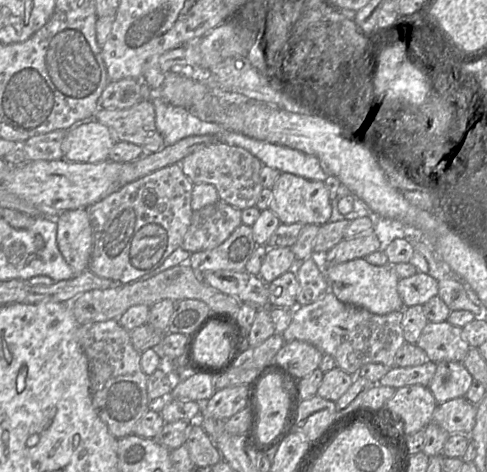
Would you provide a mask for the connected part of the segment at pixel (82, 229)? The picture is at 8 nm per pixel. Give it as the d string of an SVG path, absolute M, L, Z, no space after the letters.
M86 208L67 210L55 219L57 244L74 275L86 271L93 249L93 229Z

